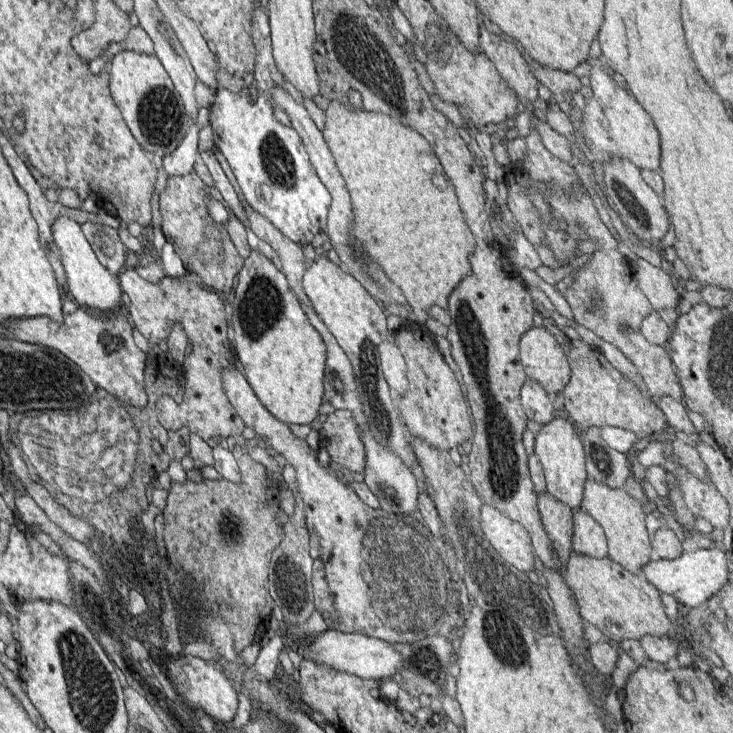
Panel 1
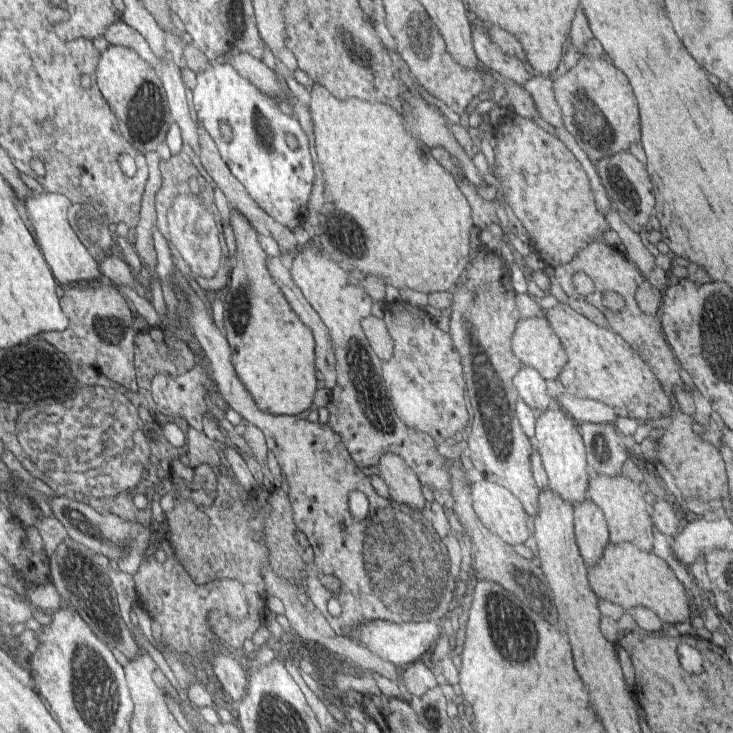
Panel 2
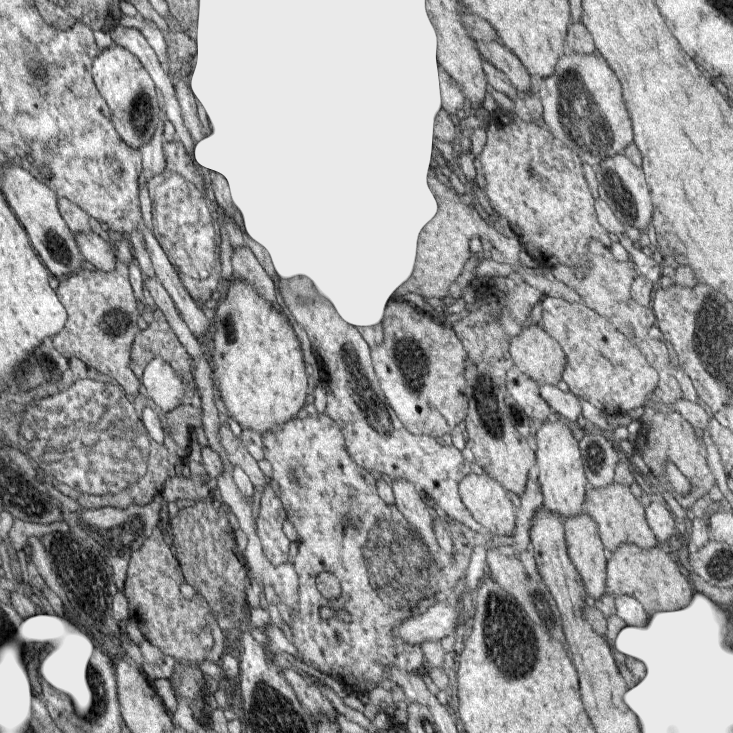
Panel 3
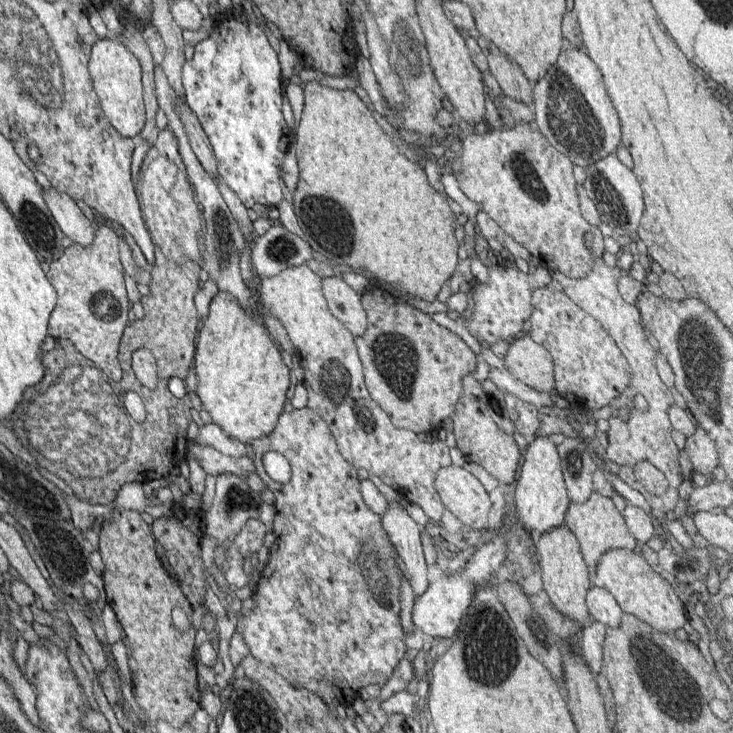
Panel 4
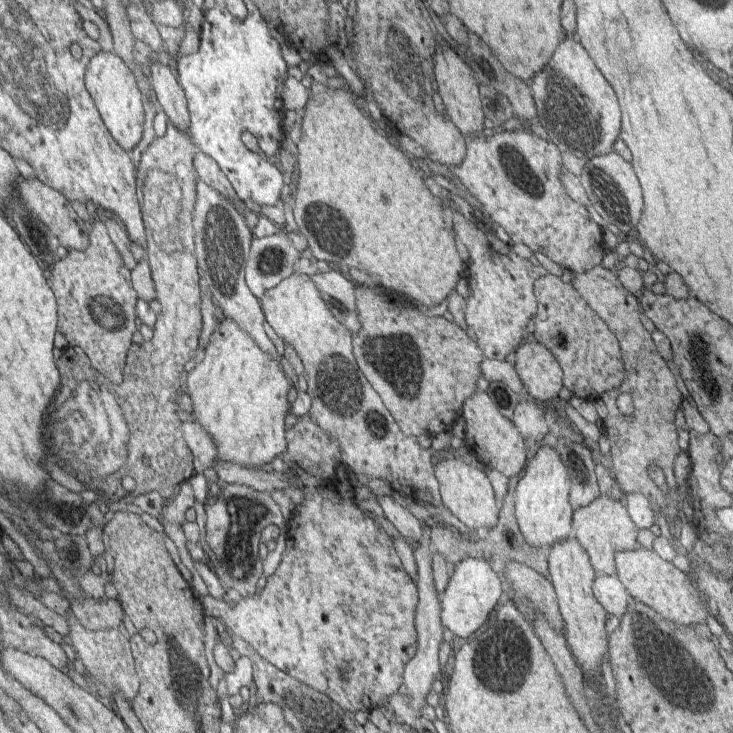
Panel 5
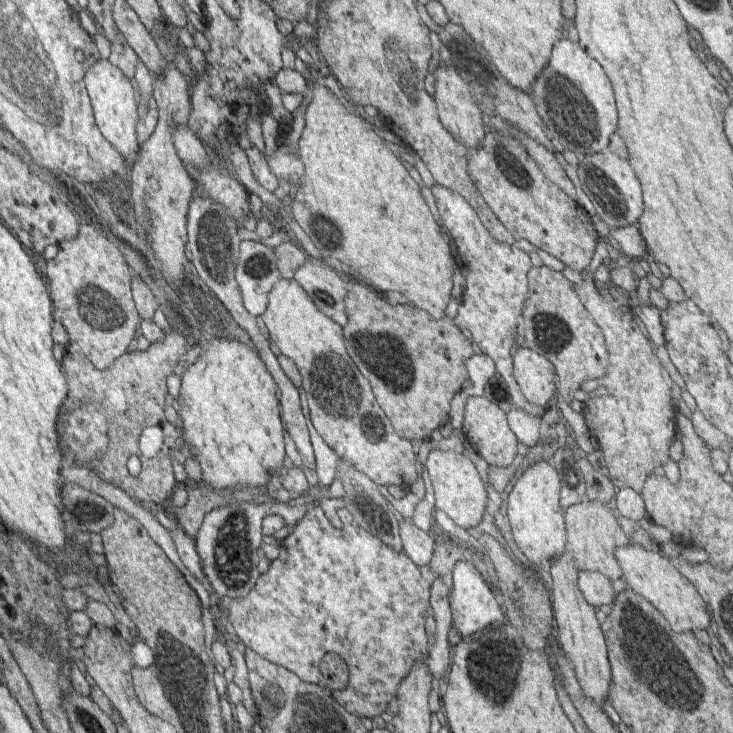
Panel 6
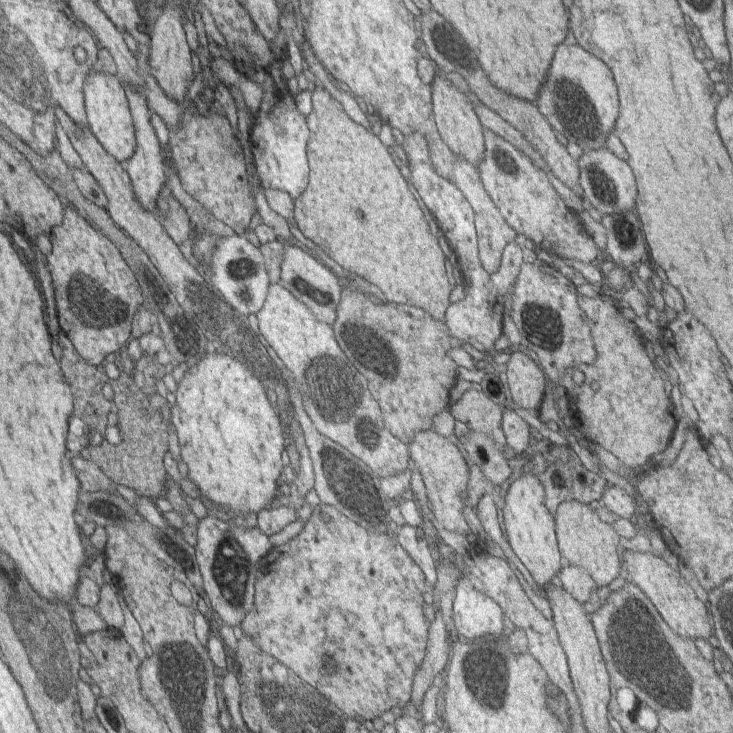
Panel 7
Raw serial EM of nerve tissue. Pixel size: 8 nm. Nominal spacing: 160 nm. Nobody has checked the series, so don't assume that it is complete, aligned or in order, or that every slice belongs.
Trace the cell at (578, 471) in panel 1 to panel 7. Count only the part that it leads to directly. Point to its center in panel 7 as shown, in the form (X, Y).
(530, 530)

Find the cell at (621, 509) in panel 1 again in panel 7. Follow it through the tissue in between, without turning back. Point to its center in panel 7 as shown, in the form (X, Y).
(584, 541)

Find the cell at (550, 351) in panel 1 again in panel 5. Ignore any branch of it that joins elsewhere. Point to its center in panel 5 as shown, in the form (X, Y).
(539, 374)

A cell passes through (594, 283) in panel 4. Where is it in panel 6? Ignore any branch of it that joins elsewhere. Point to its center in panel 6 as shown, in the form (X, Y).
(639, 408)

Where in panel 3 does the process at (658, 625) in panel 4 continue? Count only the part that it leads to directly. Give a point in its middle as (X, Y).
(656, 579)

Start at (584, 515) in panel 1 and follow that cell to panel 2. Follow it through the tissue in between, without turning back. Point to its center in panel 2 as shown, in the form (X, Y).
(591, 528)

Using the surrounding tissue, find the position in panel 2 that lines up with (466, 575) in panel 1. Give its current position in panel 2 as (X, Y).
(472, 558)

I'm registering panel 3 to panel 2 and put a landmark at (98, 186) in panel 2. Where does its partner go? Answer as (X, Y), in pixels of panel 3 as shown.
(98, 186)

